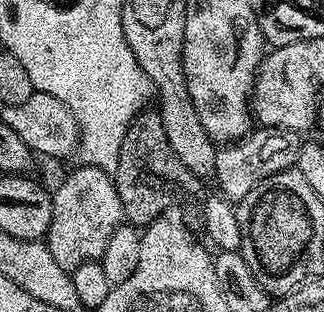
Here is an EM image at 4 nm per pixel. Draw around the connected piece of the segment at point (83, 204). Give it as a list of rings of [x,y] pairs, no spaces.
[[[83,163],[82,168],[70,172],[52,192],[52,220],[44,243],[66,272],[74,272],[86,260],[100,258],[112,234],[124,223],[120,194],[116,194],[114,177],[103,168]]]

